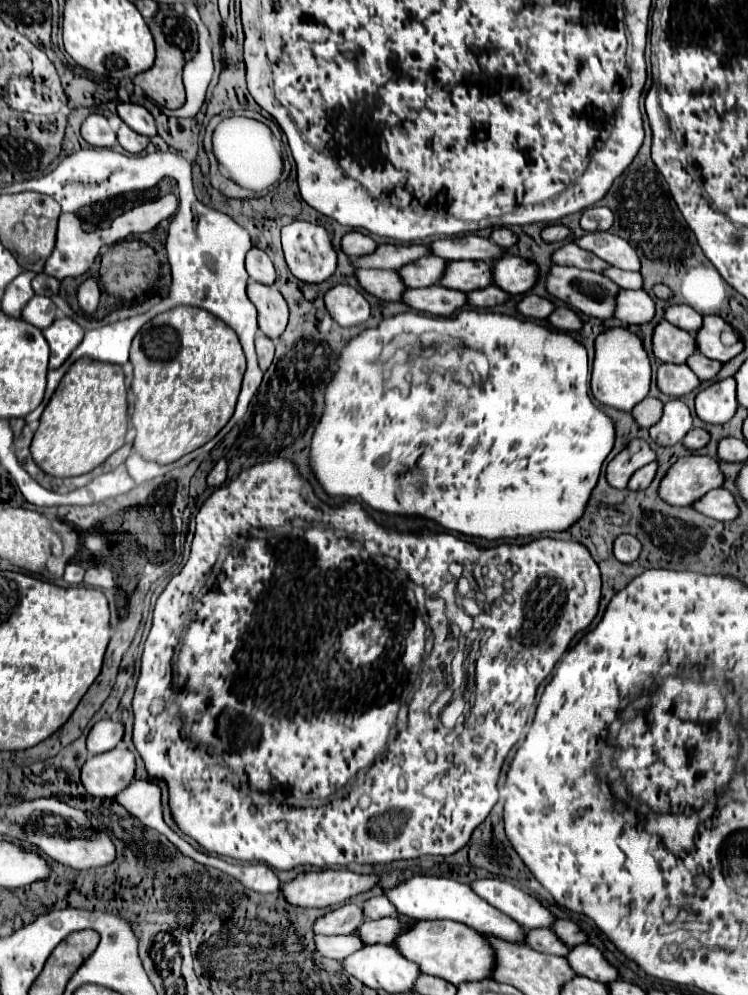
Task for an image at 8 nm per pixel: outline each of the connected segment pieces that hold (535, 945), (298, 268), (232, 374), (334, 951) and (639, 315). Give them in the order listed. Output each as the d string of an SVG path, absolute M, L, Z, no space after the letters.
M530 929L528 931L528 941L526 941L532 949L540 951L540 953L548 953L548 955L558 955L558 957L566 957L570 953L570 947L564 945L556 933L552 929Z
M294 221L290 225L282 227L282 249L286 255L286 263L300 281L304 283L322 283L336 271L336 249L332 245L332 239L328 231L322 225L314 225L308 221Z
M176 307L172 311L166 311L158 317L154 317L152 321L148 321L140 333L134 337L132 341L132 349L130 349L130 363L134 365L134 381L132 381L132 391L136 393L136 409L132 413L132 423L134 423L134 429L136 429L136 439L134 439L134 451L140 453L144 459L148 461L154 461L154 463L160 463L160 465L170 465L174 461L178 461L180 457L192 453L194 449L202 447L204 443L208 443L226 423L228 419L232 417L234 413L234 405L236 405L236 399L238 399L238 393L240 393L240 385L242 385L242 377L244 377L244 371L246 371L246 357L244 357L244 351L242 351L242 345L238 341L238 335L232 327L228 327L224 321L220 321L216 315L204 311L204 309L194 309L194 307Z
M352 933L352 935L338 935L338 937L326 937L316 935L316 949L330 959L344 959L350 953L356 953L364 947L364 941Z
M620 291L618 303L616 303L616 313L614 317L620 319L622 323L650 323L654 319L656 305L654 299L644 291Z

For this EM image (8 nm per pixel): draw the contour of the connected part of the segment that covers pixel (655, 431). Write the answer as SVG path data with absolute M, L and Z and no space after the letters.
M672 399L664 405L662 419L650 427L650 439L656 445L668 447L680 443L690 429L692 429L690 409L680 399Z

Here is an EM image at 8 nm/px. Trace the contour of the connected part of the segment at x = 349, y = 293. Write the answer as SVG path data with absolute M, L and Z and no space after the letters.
M340 283L328 289L324 295L324 303L330 317L342 327L360 325L370 315L370 303L366 301L364 293L354 285Z

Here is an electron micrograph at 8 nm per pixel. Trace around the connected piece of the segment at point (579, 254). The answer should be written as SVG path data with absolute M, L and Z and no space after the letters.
M566 243L562 249L554 253L554 263L556 265L570 265L570 267L580 267L580 269L590 269L590 271L602 271L608 269L610 263L602 261L594 253L578 247L576 243Z

